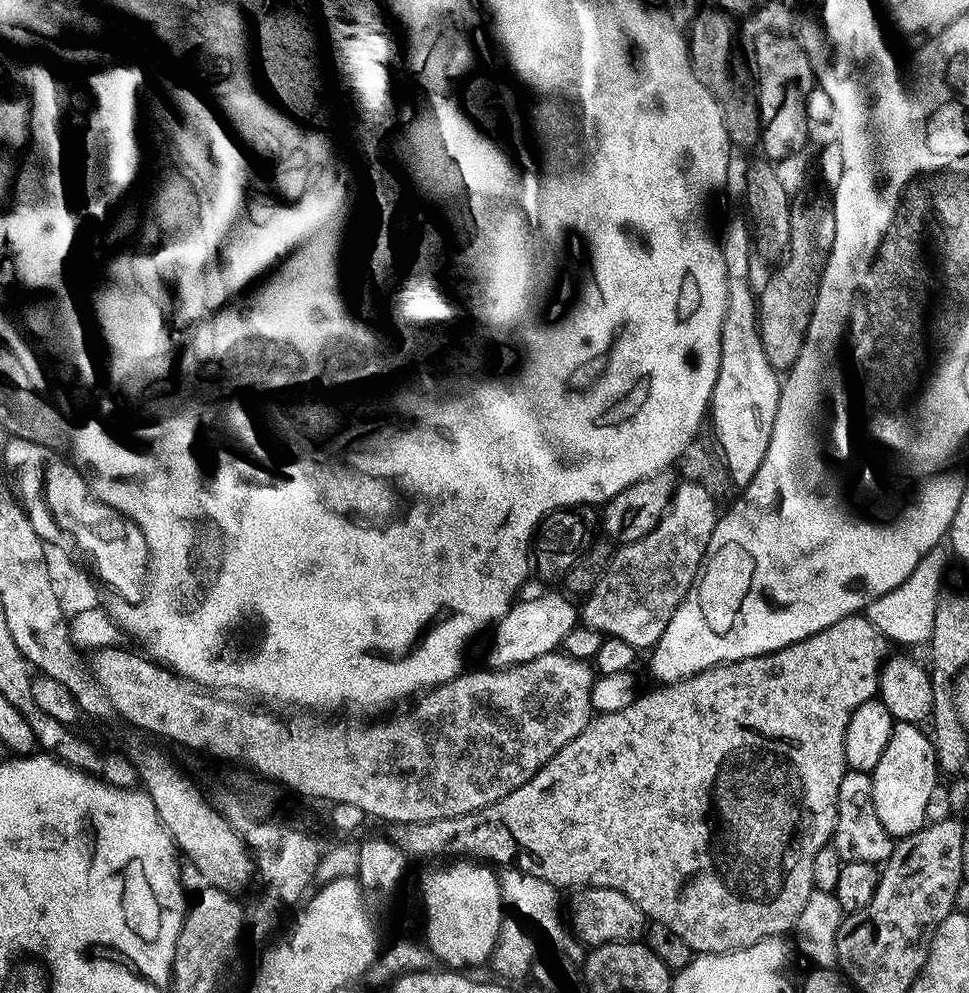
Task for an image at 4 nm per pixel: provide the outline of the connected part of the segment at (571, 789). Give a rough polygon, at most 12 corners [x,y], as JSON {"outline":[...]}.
{"outline":[[867,615],[593,715],[405,856],[618,890],[696,954],[795,929]]}

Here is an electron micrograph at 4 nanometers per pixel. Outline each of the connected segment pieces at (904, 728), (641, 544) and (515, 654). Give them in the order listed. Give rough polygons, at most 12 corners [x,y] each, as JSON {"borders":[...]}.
{"borders":[[[897,723],[878,766],[874,810],[893,838],[929,819],[931,739]],[[681,479],[619,545],[582,624],[651,650],[700,575],[713,493]],[[563,591],[518,600],[495,621],[489,669],[557,651],[577,627]]]}

